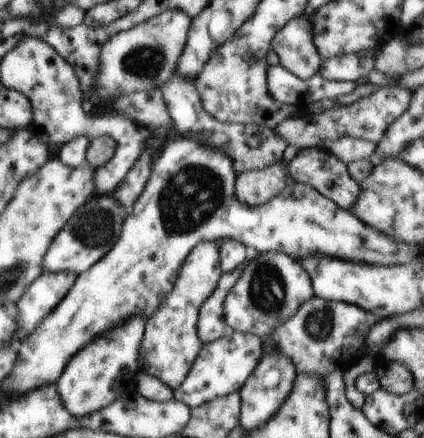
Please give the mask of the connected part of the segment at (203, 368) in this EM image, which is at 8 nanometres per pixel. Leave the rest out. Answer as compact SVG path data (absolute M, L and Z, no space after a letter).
M227 331L219 339L203 345L204 348L200 347L199 350L200 360L196 360L196 368L187 372L188 380L183 380L180 386L173 390L173 398L183 401L189 409L238 392L262 358L262 340L252 333Z

